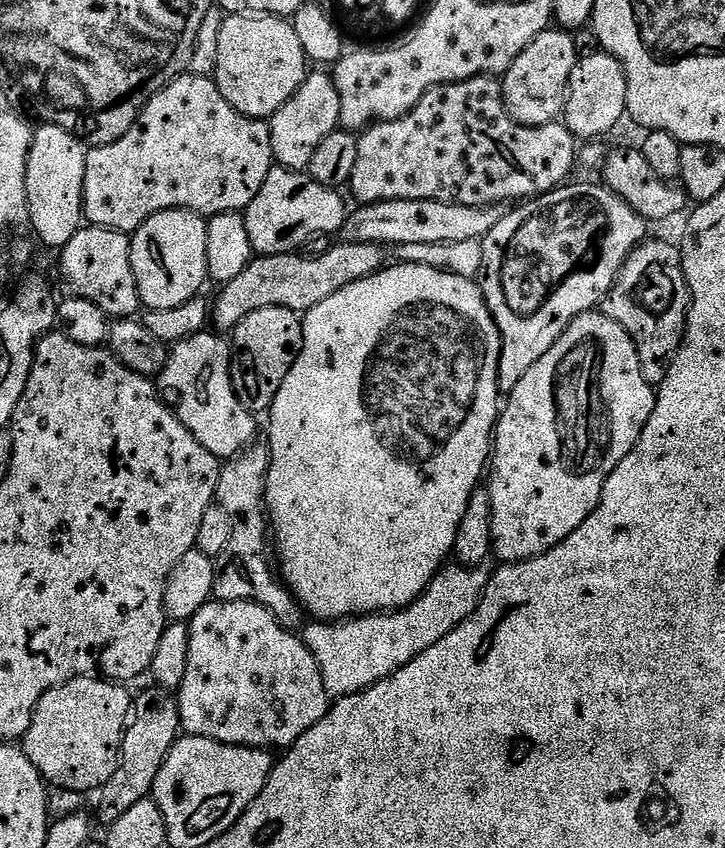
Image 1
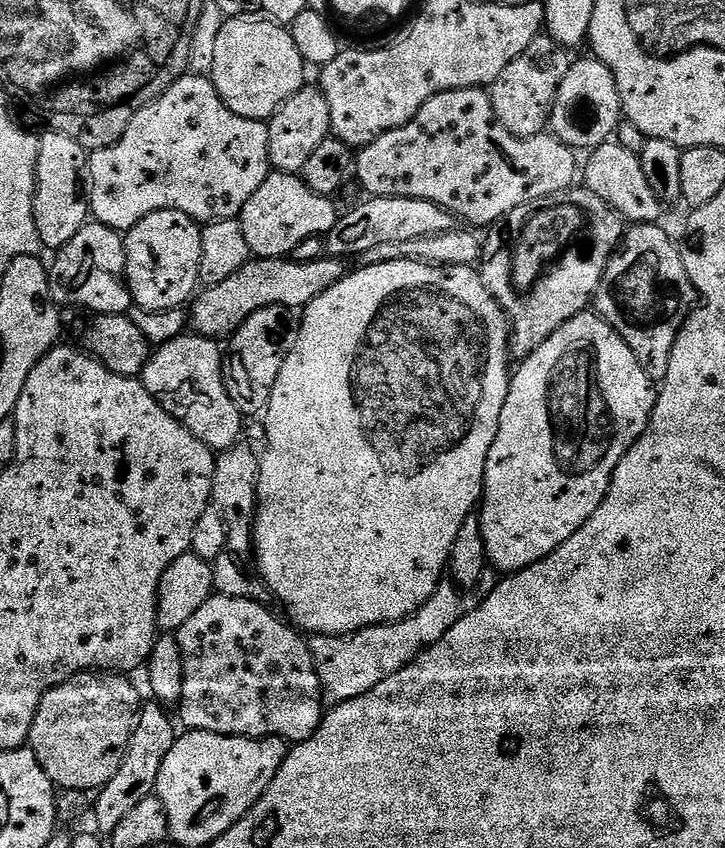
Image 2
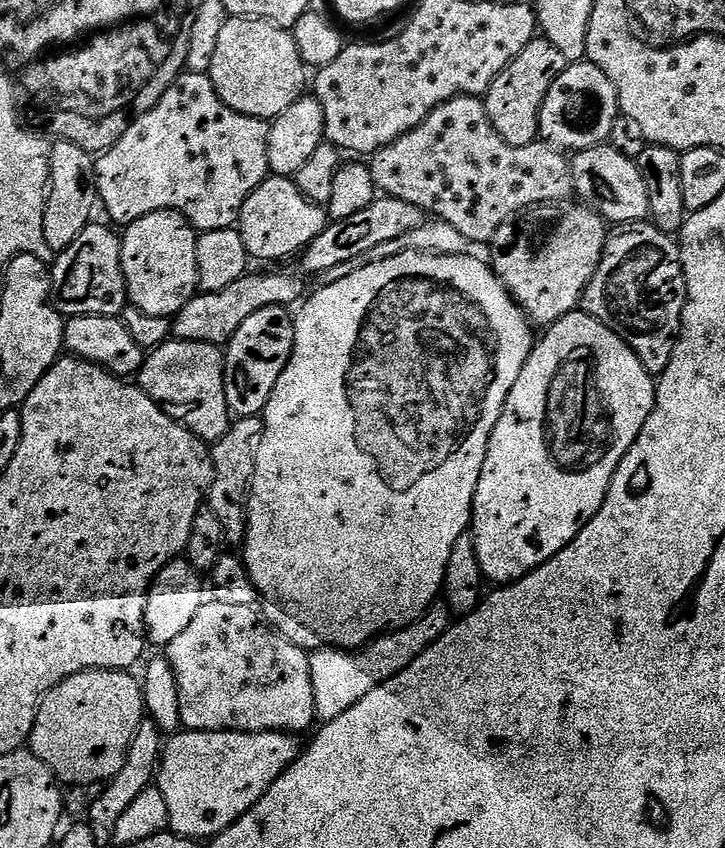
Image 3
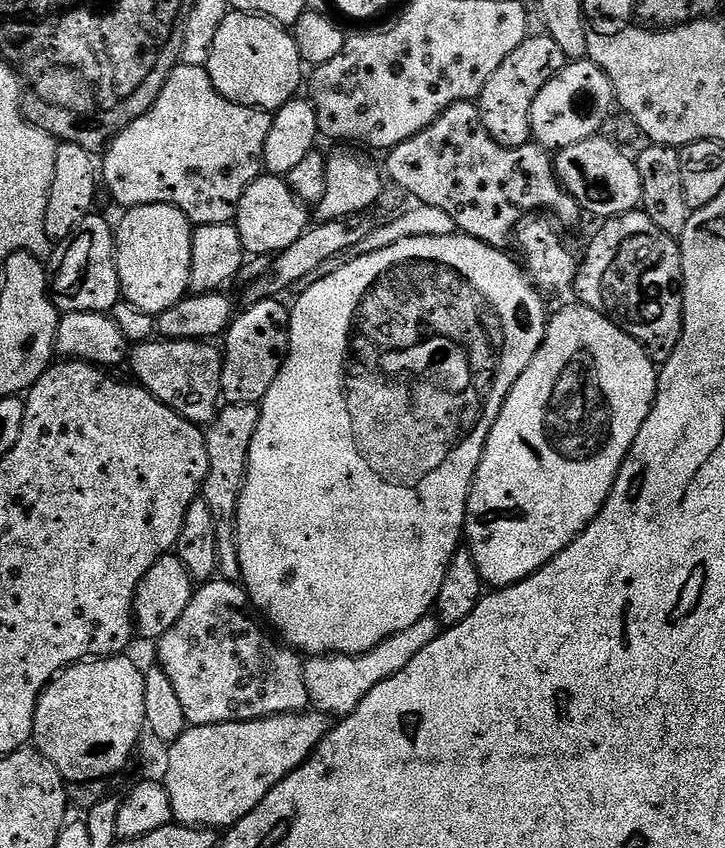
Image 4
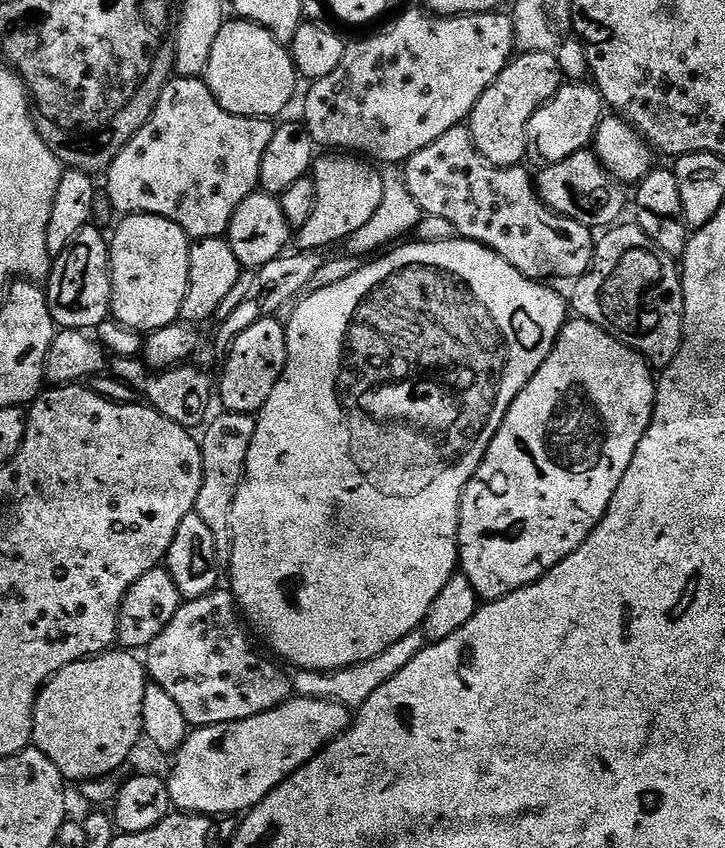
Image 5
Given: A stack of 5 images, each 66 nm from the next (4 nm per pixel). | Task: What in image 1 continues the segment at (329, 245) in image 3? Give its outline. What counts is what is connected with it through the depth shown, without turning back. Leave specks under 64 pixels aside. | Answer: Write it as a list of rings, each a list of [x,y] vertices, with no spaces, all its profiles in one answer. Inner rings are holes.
[[[387,200],[378,204],[366,204],[355,209],[357,212],[347,217],[342,229],[342,240],[345,244],[379,244],[381,246],[395,246],[397,244],[405,244],[406,246],[419,246],[419,244],[442,242],[449,244],[450,242],[470,242],[471,240],[483,241],[486,234],[490,234],[490,230],[494,230],[494,226],[498,226],[498,222],[502,222],[505,214],[503,207],[495,208],[475,208],[474,206],[458,206],[457,204],[447,204],[446,202],[438,202],[437,200]]]

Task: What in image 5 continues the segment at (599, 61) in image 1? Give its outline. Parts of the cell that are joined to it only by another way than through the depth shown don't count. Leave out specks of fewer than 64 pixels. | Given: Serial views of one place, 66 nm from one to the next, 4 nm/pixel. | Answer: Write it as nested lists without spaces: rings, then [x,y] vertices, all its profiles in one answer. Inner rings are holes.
[[[588,82],[565,83],[530,118],[528,147],[545,165],[557,164],[562,158],[570,158],[570,154],[585,151],[595,141],[600,121],[606,116],[606,105],[600,89],[584,83]]]

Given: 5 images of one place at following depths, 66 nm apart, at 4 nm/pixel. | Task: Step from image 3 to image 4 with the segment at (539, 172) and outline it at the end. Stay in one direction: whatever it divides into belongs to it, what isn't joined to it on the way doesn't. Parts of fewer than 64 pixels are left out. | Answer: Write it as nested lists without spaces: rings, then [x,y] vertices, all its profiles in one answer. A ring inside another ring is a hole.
[[[472,102],[448,108],[427,131],[387,153],[386,160],[387,179],[392,179],[402,191],[409,192],[416,199],[413,201],[434,206],[435,209],[450,214],[463,235],[472,236],[492,248],[503,249],[504,243],[507,240],[509,243],[516,225],[525,216],[551,214],[560,221],[572,220],[582,212],[573,196],[556,179],[553,157],[535,142],[529,142],[522,148],[503,148],[501,144],[494,142],[480,120],[479,107]]]

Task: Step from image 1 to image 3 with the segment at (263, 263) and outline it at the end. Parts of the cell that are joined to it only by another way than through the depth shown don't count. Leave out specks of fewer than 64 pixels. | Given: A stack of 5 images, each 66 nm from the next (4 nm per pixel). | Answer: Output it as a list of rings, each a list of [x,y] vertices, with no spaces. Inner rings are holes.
[[[260,272],[257,276],[252,275],[246,274],[230,282],[226,290],[200,292],[193,296],[190,302],[186,302],[186,306],[182,306],[180,312],[171,317],[172,336],[178,340],[197,340],[224,346],[232,339],[238,326],[242,326],[242,322],[250,318],[250,314],[258,314],[258,310],[266,306],[295,305],[305,295],[304,284],[296,276],[287,276],[284,272]]]

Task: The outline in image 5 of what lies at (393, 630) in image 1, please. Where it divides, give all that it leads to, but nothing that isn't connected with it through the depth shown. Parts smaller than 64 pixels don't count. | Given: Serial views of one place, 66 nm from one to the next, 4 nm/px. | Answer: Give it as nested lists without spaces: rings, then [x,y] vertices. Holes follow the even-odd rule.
[[[417,630],[406,634],[406,638],[398,638],[390,650],[378,654],[378,658],[370,658],[370,662],[355,664],[349,668],[342,668],[337,672],[305,672],[297,671],[294,676],[294,692],[297,697],[314,700],[333,700],[343,708],[358,710],[380,686],[386,686],[410,658],[418,658],[420,651],[426,647],[423,631]]]

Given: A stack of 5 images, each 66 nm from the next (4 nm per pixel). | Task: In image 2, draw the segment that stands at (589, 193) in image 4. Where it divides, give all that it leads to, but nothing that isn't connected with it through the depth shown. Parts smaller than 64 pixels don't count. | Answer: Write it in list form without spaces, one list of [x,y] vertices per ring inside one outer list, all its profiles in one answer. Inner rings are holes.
[[[609,142],[599,144],[597,148],[591,149],[588,165],[582,168],[583,187],[589,188],[602,202],[606,202],[619,212],[625,221],[633,225],[655,224],[661,218],[660,207],[662,201],[656,196],[646,178],[646,170],[642,170],[642,162],[635,151],[631,152],[624,144]]]

